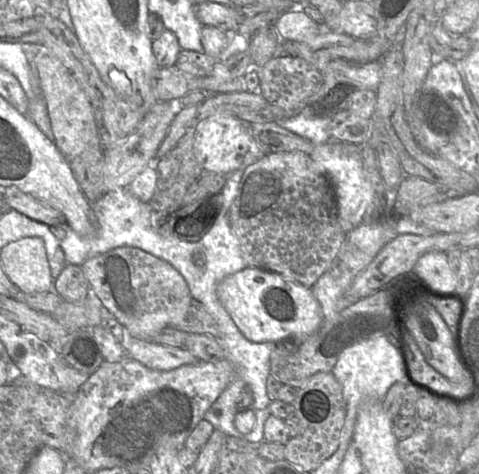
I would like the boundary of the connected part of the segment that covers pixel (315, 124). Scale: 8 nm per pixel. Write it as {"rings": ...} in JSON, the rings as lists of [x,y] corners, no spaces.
{"rings":[[[298,113],[289,119],[276,122],[279,126],[315,145],[329,141],[328,126],[330,118],[306,116]]]}

